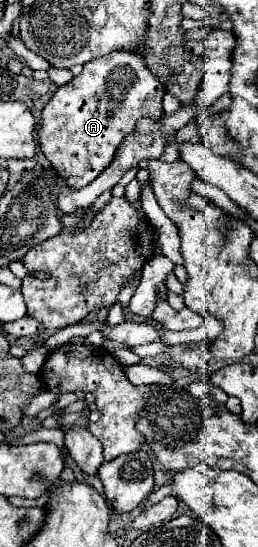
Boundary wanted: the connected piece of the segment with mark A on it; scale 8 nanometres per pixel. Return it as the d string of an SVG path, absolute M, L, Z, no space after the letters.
M114 51L96 61L90 61L88 65L84 65L82 73L76 75L70 83L62 85L54 93L50 103L42 109L42 123L36 129L40 151L48 157L54 169L68 181L68 185L84 187L112 163L116 149L120 147L120 143L128 133L136 131L136 123L142 117L150 117L154 121L162 119L164 93L166 93L164 85L156 83L156 77L152 77L150 69L146 69L146 65L142 63L140 53Z

